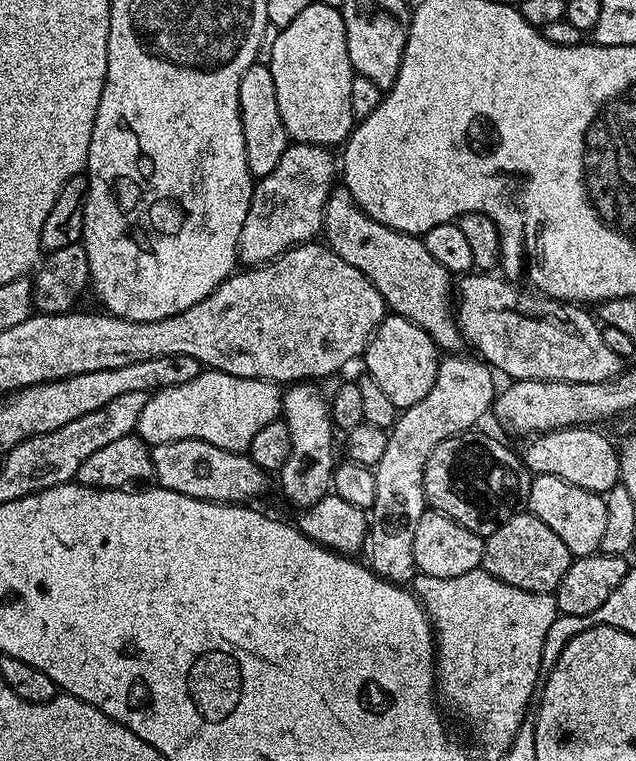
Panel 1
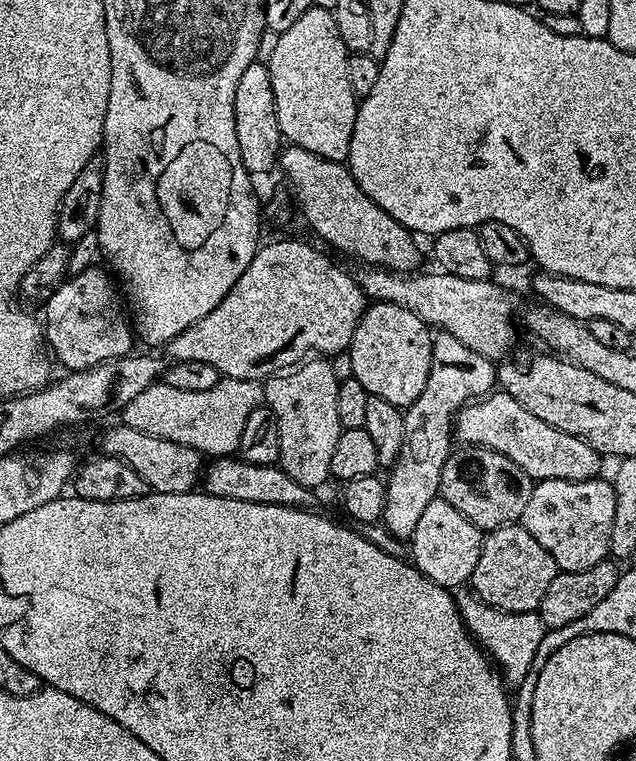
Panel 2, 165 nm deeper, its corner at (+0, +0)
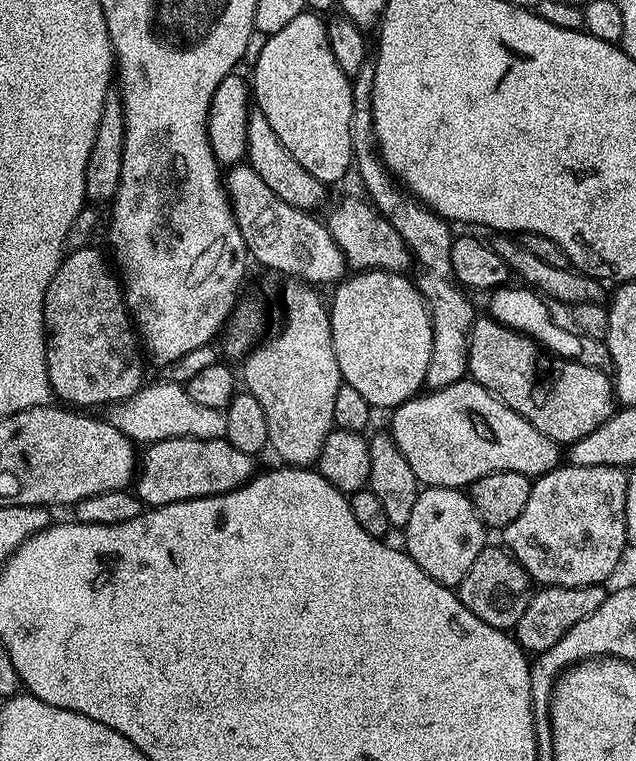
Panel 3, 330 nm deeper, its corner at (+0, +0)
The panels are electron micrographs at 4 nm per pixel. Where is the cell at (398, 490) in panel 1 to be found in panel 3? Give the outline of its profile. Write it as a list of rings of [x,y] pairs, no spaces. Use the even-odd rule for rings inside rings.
[[[371,63],[362,66],[358,74],[351,77],[352,82],[352,113],[350,114],[350,142],[352,143],[352,155],[354,157],[354,172],[360,175],[360,184],[368,191],[367,199],[371,201],[375,209],[389,220],[394,226],[402,240],[409,248],[413,261],[424,273],[418,279],[418,287],[424,296],[424,302],[428,306],[428,317],[432,319],[432,345],[430,346],[430,366],[426,366],[425,385],[429,389],[445,388],[454,382],[465,379],[468,376],[468,331],[472,329],[472,322],[476,319],[477,309],[472,309],[472,304],[468,301],[465,289],[454,279],[452,274],[452,263],[450,262],[450,250],[454,232],[451,232],[449,221],[443,216],[428,208],[422,201],[416,199],[397,177],[388,171],[387,166],[380,158],[376,146],[376,135],[372,125],[372,95],[374,94],[374,74],[375,67]]]

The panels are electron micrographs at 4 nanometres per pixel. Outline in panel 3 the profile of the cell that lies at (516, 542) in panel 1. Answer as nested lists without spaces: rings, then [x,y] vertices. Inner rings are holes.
[[[485,546],[474,558],[474,566],[462,578],[458,586],[458,595],[461,602],[486,626],[494,626],[505,630],[515,629],[518,618],[526,614],[526,606],[532,600],[534,581],[526,574],[526,570],[513,558],[512,553],[503,547]]]

